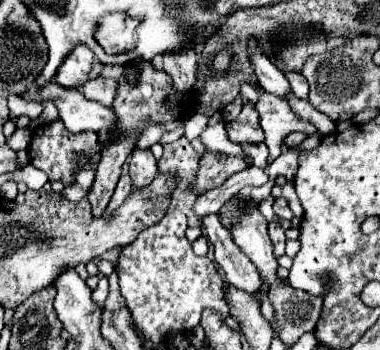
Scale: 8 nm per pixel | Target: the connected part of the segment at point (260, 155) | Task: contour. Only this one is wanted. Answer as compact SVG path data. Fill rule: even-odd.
M259 143L259 145L243 145L245 153L253 159L253 165L265 169L269 167L269 149L265 143Z

